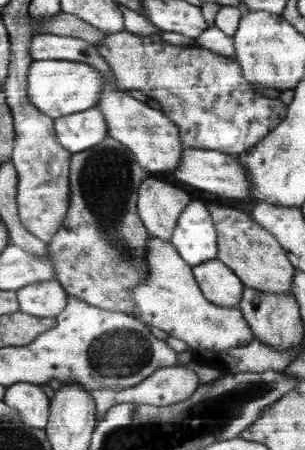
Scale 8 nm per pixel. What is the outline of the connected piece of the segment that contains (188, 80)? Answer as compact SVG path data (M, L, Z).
M128 30L107 34L102 41L94 45L102 53L118 86L128 91L143 92L147 97L160 102L161 112L178 125L185 147L214 149L229 155L244 153L265 139L287 116L286 105L280 98L266 99L265 96L256 95L256 90L246 83L246 79L242 79L240 65L235 59L230 59L230 56L214 53L196 44L175 46L165 42L161 33L144 37Z

